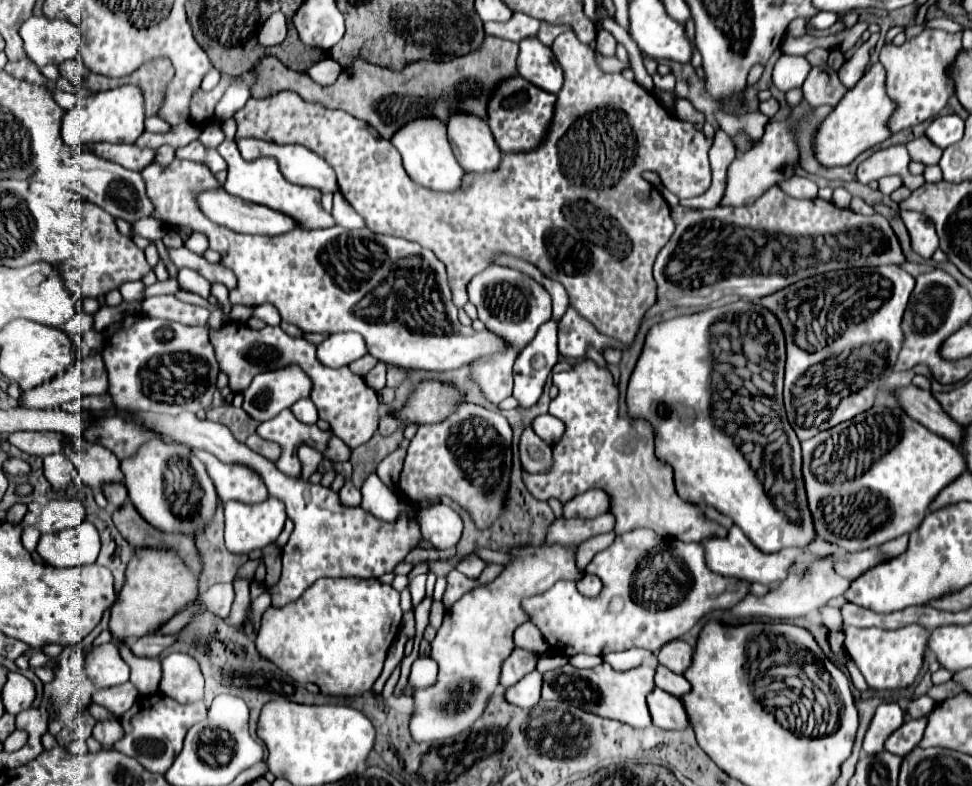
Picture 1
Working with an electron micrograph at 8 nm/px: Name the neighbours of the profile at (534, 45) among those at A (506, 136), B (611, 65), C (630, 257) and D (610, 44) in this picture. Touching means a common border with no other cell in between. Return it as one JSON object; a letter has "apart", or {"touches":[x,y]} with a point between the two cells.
{"A":{"touches":[536,85]},"B":"apart","C":{"touches":[560,66]},"D":"apart"}

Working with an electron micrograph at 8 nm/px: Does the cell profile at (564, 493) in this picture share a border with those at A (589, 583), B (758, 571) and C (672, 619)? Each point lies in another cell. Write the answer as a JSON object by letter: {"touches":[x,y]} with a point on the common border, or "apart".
{"A":"apart","B":{"touches":[713,534]},"C":{"touches":[658,534]}}

